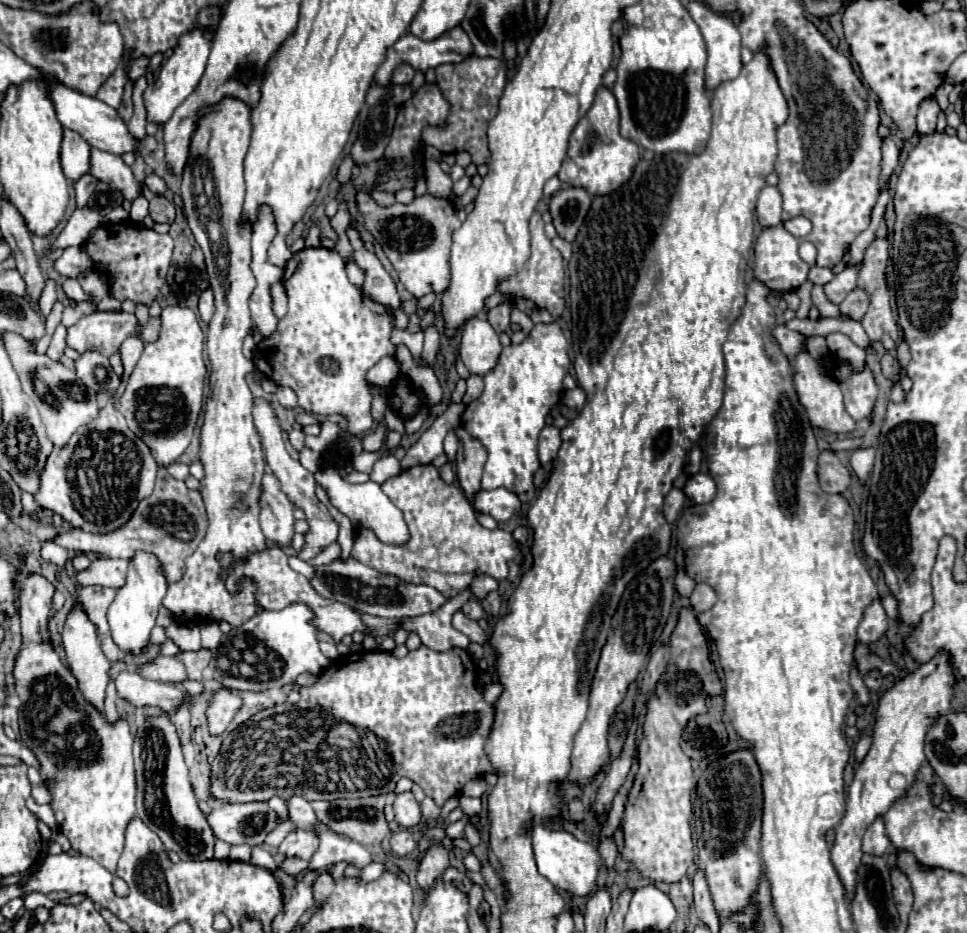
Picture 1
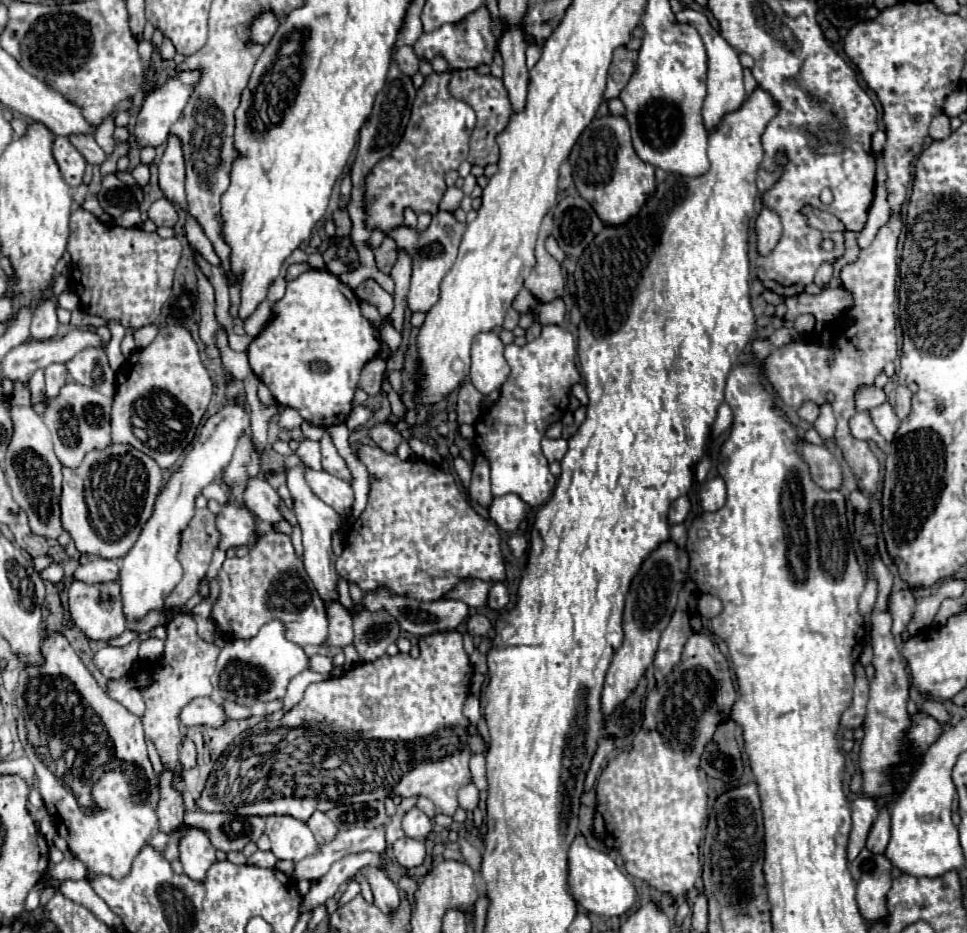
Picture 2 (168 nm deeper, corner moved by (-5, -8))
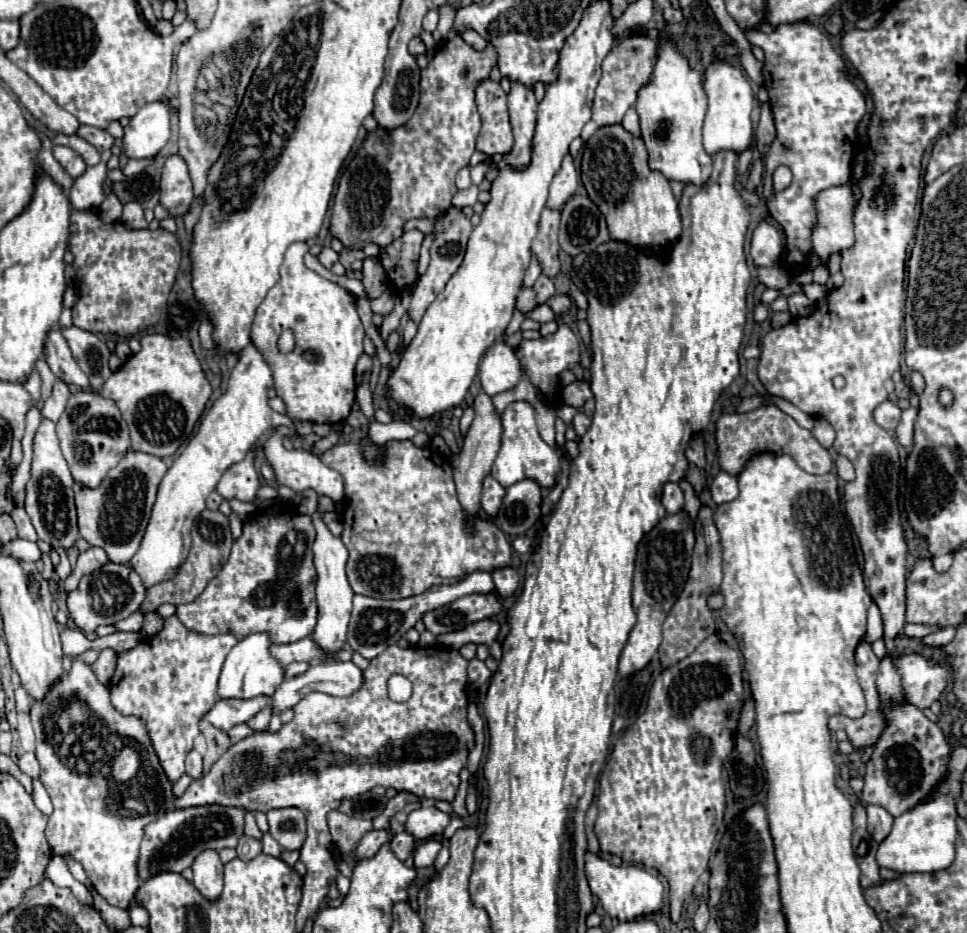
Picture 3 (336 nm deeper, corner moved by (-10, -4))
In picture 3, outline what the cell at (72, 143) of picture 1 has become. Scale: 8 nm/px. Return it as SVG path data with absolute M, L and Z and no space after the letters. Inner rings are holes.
M54 146L54 158L60 162L60 166L62 166L72 178L82 176L84 170L86 170L86 164L84 164L82 156L80 156L76 150L68 148L68 146Z

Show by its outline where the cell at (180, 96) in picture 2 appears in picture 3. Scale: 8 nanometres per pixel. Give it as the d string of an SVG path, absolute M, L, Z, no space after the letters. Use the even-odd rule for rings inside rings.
M152 102L138 110L132 118L130 124L124 126L124 136L122 136L122 150L128 158L154 158L168 142L170 138L170 106L166 102Z

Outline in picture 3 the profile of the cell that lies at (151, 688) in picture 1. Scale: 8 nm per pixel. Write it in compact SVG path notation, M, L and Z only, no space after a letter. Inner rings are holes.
M262 696L262 698L252 698L250 702L246 700L218 700L210 714L206 714L206 720L210 724L214 724L220 730L230 730L232 726L244 724L248 722L254 714L258 714L262 708L266 708L270 704L270 696Z

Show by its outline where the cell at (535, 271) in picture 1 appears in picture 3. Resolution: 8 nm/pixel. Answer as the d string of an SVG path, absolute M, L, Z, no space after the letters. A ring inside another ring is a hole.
M548 208L542 210L540 222L538 222L538 234L532 242L532 252L538 256L542 264L542 272L548 276L556 276L560 272L558 224L560 224L560 212L554 212Z

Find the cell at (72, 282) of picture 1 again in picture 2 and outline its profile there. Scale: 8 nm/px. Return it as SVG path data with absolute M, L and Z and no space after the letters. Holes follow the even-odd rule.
M65 290L59 298L57 298L57 304L61 306L61 308L65 308L65 310L77 310L79 308L79 296L75 294L75 292L71 292L71 290Z

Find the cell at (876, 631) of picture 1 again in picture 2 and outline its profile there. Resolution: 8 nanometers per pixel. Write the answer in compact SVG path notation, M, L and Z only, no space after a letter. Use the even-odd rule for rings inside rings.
M899 590L899 592L895 592L895 594L889 596L889 612L891 612L891 618L893 618L891 632L893 632L895 636L897 636L897 634L907 626L907 622L911 620L913 608L915 608L915 598L913 598L911 590Z

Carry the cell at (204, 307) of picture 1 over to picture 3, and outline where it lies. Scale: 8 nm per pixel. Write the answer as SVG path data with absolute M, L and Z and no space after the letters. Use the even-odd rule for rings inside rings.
M178 154L170 156L162 170L162 182L160 182L160 204L172 214L172 210L182 210L182 214L190 208L194 194L192 194L192 182L188 174L186 162Z

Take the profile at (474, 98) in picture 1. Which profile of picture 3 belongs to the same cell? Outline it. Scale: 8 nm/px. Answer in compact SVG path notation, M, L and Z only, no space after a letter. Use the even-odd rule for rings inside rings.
M486 80L476 90L476 104L482 116L482 130L476 148L488 156L506 154L514 144L512 128L508 120L506 94L500 84Z

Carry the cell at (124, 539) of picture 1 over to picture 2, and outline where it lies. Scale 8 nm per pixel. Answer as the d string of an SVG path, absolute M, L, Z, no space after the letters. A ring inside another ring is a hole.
M201 508L181 532L179 562L183 566L183 580L175 586L175 592L169 594L165 604L185 604L191 596L197 594L199 580L205 576L219 534L215 528L215 516L209 508Z

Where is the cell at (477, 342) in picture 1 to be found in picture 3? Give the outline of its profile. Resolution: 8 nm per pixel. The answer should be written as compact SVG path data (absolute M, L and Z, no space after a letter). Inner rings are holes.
M496 342L480 362L480 384L488 396L512 390L522 378L520 362L510 346Z

